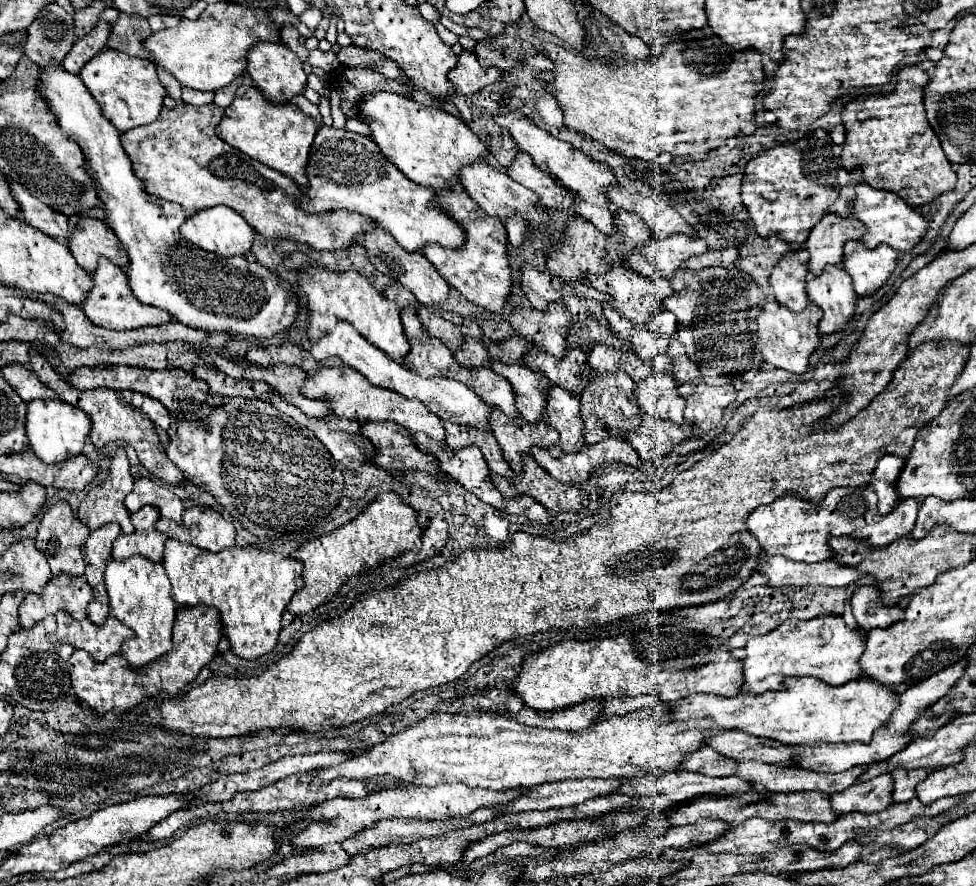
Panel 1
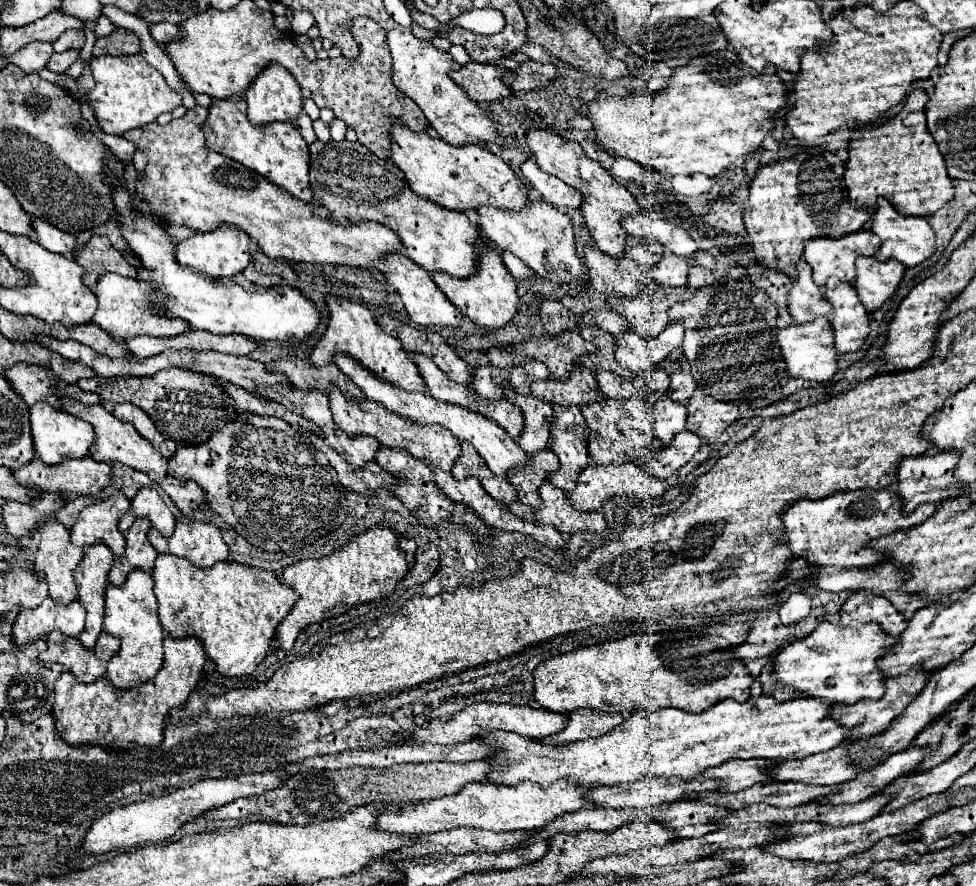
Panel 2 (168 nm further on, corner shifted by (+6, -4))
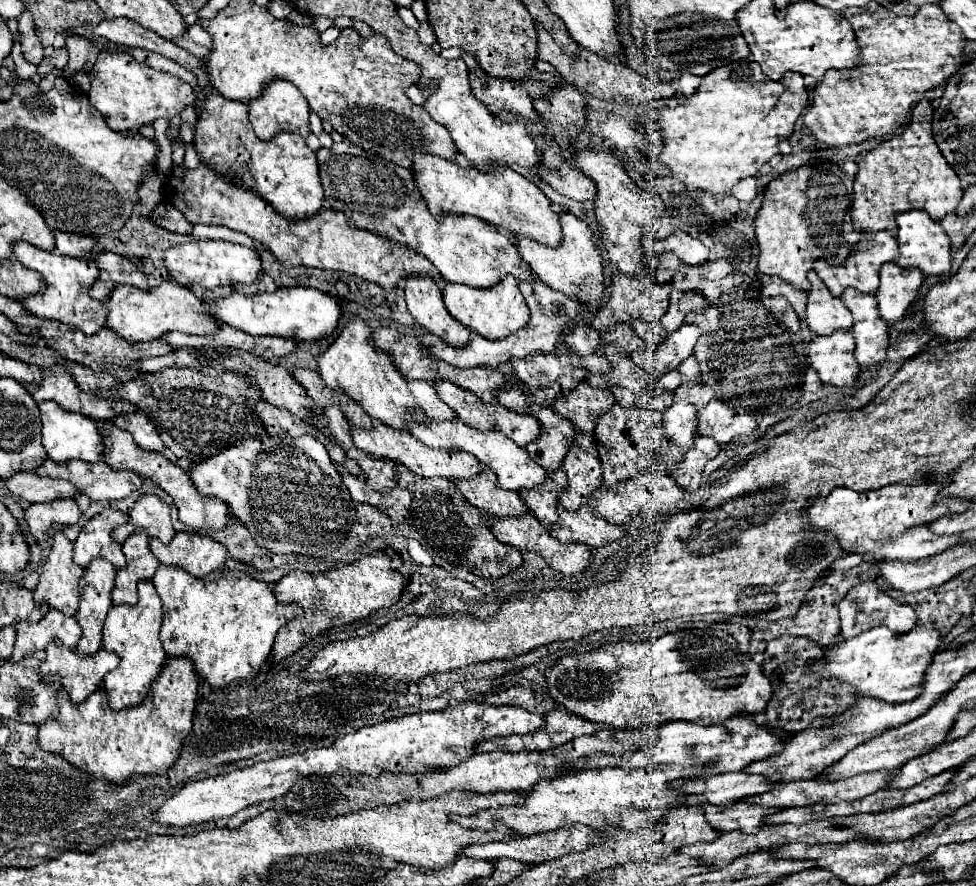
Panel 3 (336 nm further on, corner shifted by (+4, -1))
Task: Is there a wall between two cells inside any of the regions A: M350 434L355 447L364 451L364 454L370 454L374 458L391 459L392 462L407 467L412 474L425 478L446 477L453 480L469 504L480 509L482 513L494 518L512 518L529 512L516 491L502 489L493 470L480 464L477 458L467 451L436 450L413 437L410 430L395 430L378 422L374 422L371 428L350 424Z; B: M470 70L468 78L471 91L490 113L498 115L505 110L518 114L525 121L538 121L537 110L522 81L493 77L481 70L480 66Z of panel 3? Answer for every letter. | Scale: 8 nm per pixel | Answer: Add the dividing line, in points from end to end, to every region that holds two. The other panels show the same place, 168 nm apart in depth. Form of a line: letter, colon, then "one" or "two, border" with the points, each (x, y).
A: two, border (483, 466), (472, 477), (455, 478), (453, 480)
B: one

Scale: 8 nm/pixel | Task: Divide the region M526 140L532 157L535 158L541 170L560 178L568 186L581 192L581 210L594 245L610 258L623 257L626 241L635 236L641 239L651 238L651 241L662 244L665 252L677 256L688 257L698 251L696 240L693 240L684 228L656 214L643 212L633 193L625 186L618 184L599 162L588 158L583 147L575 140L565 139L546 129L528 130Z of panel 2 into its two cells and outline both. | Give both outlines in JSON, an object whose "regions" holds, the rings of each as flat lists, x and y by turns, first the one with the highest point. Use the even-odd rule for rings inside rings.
{"regions":[[[530,129,526,132,526,140,532,157,541,170,560,178,568,186,579,190,582,194,584,222,594,240,595,247,601,252,618,259,623,257,626,241,629,237,623,228,625,218,643,213,641,205,633,193,625,186,618,184,599,162,587,157,583,147,575,140,568,140,555,132,546,129]],[[643,212,637,216,625,218,622,222,628,237,651,238,664,246,665,252,688,257,698,251,698,245,684,228,662,219,656,214]]]}

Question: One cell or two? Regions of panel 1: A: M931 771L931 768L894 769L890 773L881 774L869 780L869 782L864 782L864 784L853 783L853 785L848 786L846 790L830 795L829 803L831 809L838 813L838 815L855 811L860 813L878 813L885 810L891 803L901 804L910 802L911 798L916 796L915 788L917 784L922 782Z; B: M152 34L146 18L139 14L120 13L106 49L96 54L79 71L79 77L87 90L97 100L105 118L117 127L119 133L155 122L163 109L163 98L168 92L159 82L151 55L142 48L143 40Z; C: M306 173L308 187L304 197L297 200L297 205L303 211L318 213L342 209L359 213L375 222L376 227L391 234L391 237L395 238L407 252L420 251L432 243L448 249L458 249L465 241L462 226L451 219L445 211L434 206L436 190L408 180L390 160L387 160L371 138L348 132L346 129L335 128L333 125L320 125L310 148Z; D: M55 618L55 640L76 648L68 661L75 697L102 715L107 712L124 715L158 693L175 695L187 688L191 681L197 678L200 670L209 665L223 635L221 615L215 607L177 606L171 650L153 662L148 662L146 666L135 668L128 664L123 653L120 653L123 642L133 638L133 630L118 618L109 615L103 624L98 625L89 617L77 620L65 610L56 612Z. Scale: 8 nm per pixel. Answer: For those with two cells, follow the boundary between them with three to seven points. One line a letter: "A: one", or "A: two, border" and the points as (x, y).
A: two, border (890, 773), (891, 788), (892, 802)
B: two, border (106, 49), (113, 48), (150, 59)
C: one
D: two, border (76, 649), (84, 649), (95, 661), (103, 661), (113, 653), (119, 653)

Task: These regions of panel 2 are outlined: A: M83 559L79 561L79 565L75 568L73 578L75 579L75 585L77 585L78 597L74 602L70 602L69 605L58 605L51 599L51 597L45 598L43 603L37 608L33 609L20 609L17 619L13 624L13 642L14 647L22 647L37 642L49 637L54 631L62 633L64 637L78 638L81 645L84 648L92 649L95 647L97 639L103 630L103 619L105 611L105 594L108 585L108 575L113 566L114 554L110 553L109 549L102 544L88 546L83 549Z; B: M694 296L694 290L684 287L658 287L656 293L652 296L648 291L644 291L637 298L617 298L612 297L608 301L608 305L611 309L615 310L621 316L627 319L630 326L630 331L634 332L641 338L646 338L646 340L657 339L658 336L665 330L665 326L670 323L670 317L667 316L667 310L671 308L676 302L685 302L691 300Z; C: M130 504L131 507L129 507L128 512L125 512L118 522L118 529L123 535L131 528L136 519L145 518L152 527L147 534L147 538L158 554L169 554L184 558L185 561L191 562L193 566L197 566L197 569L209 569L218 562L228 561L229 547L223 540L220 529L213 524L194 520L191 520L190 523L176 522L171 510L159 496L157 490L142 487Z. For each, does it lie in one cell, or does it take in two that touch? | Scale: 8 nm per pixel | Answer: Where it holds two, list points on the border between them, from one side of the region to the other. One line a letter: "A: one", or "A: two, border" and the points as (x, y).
A: two, border (75, 599), (82, 605), (85, 612), (84, 626), (78, 637)
B: one
C: two, border (176, 522), (172, 534), (166, 537), (162, 537), (152, 528)

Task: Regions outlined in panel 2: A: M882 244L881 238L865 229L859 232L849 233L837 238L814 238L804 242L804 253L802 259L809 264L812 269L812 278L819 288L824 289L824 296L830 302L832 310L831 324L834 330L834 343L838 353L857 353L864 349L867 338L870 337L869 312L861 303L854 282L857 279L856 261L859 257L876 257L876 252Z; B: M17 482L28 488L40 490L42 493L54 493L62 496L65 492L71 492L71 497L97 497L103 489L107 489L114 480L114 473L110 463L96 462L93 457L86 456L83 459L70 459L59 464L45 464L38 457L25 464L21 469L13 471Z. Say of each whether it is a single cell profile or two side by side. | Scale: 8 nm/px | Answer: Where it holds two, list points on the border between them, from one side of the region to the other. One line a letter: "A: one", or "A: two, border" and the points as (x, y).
A: two, border (853, 285), (838, 277), (831, 276), (823, 286), (824, 288)
B: one

